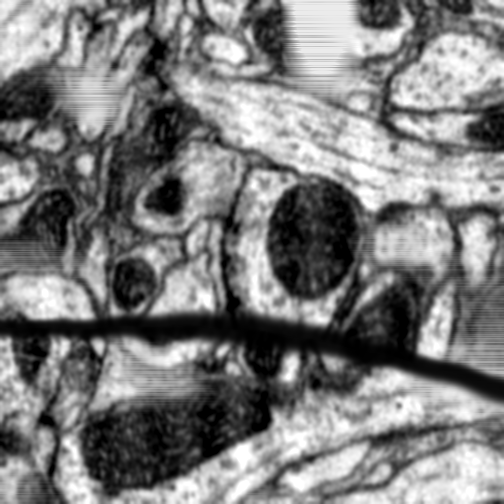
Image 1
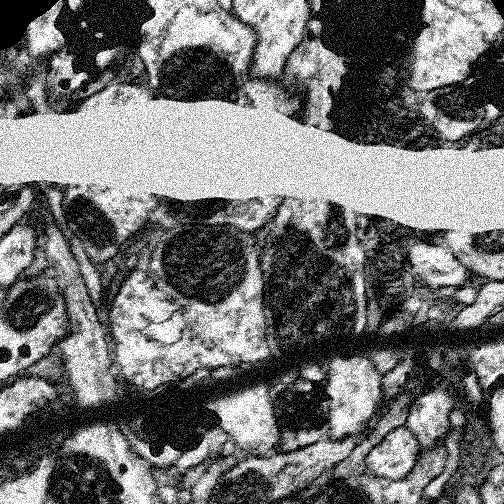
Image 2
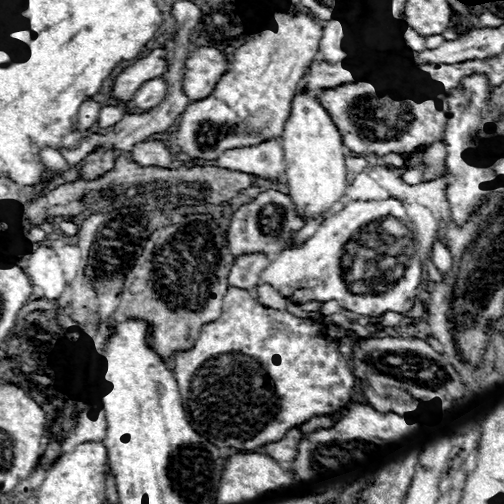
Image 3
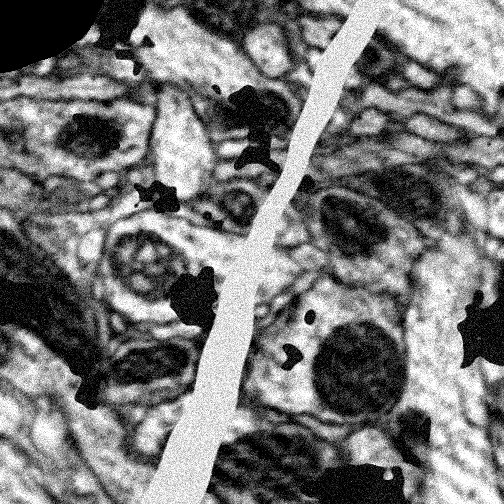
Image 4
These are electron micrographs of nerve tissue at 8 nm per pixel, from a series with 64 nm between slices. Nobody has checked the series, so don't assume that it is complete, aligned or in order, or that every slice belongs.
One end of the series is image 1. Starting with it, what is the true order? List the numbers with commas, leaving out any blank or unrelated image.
1, 4, 3, 2

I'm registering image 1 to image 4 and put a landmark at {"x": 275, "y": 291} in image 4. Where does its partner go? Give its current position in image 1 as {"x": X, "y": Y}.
{"x": 209, "y": 303}

